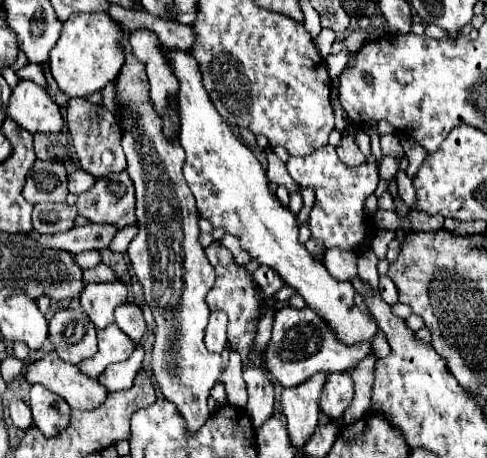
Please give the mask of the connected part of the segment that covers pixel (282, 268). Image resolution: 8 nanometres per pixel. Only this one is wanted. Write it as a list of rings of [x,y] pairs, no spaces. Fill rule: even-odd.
[[[168,48],[170,66],[180,82],[180,144],[186,152],[184,178],[196,198],[196,208],[212,226],[222,226],[228,234],[240,238],[242,248],[250,252],[252,260],[274,268],[286,284],[294,286],[306,304],[316,310],[336,332],[344,344],[372,340],[378,326],[374,318],[360,312],[354,304],[354,286],[338,282],[314,260],[308,250],[298,244],[296,216],[282,206],[268,190],[268,178],[254,152],[242,144],[228,128],[226,120],[214,108],[210,94],[202,84],[202,72],[190,50]]]

